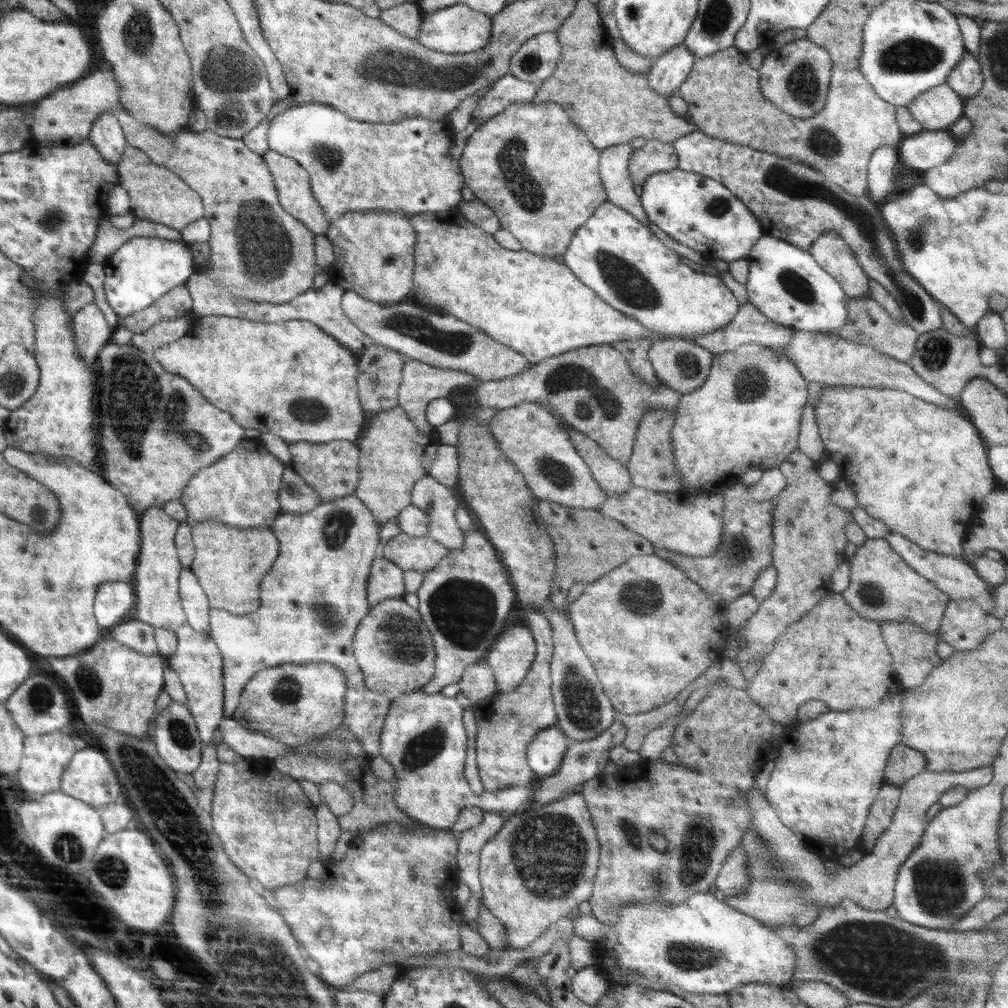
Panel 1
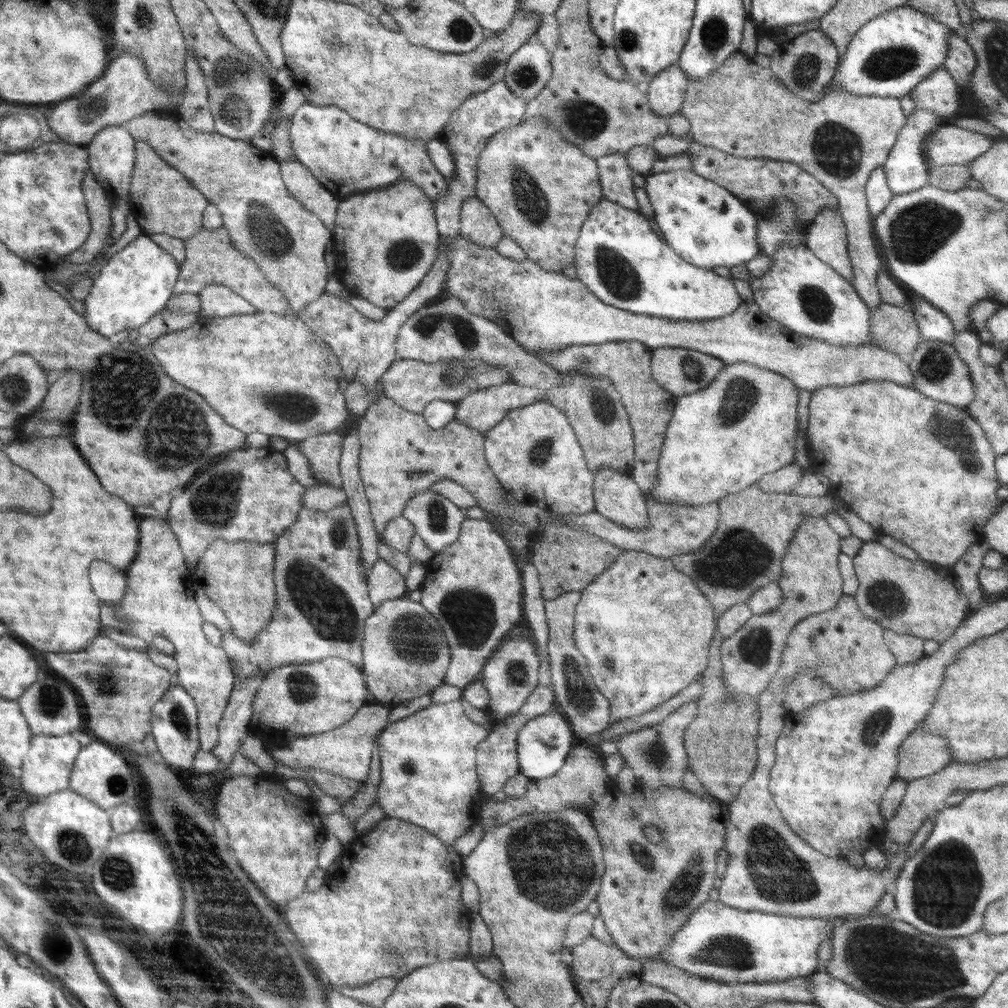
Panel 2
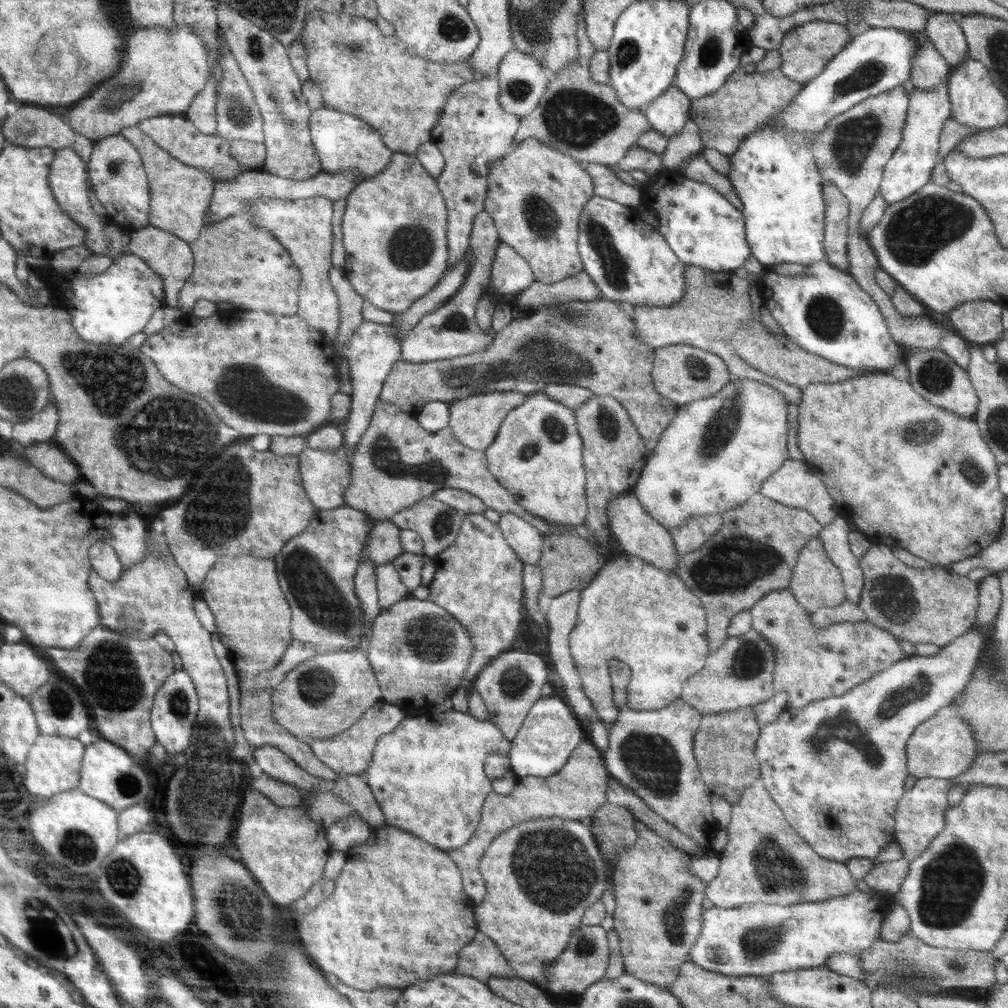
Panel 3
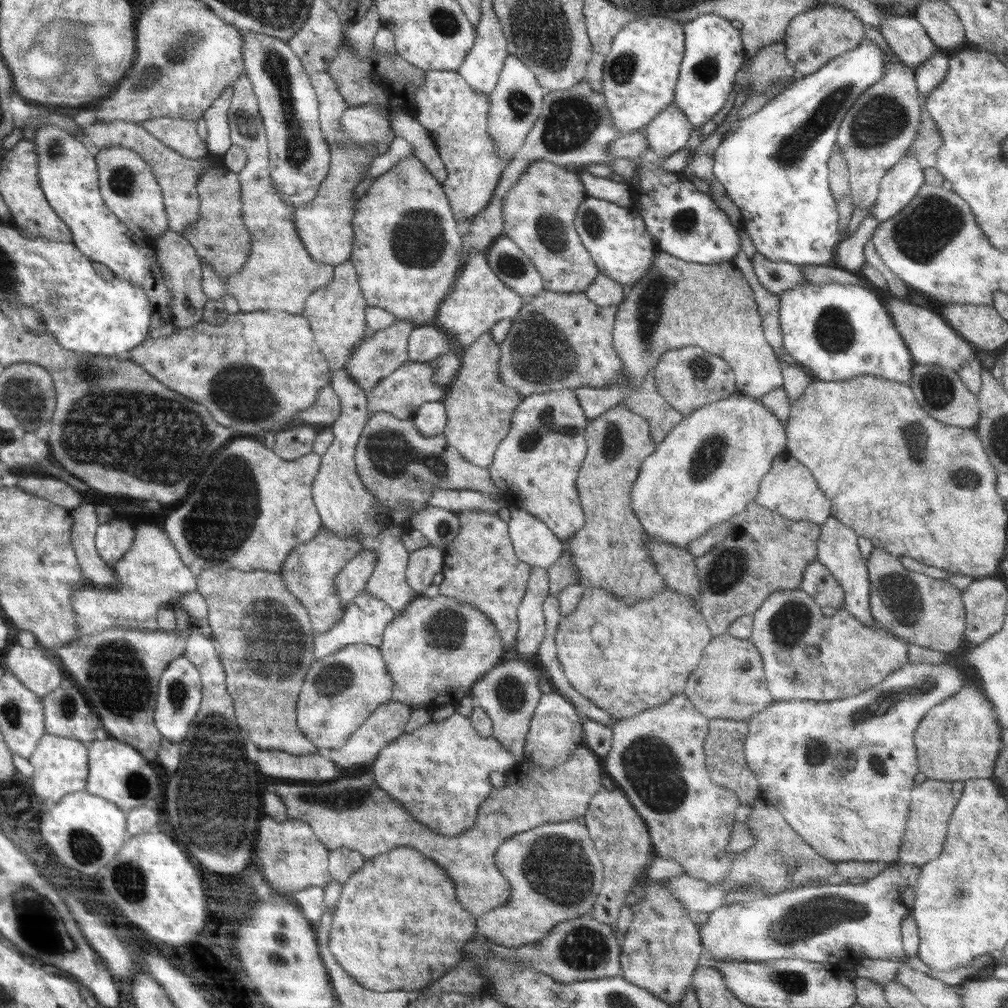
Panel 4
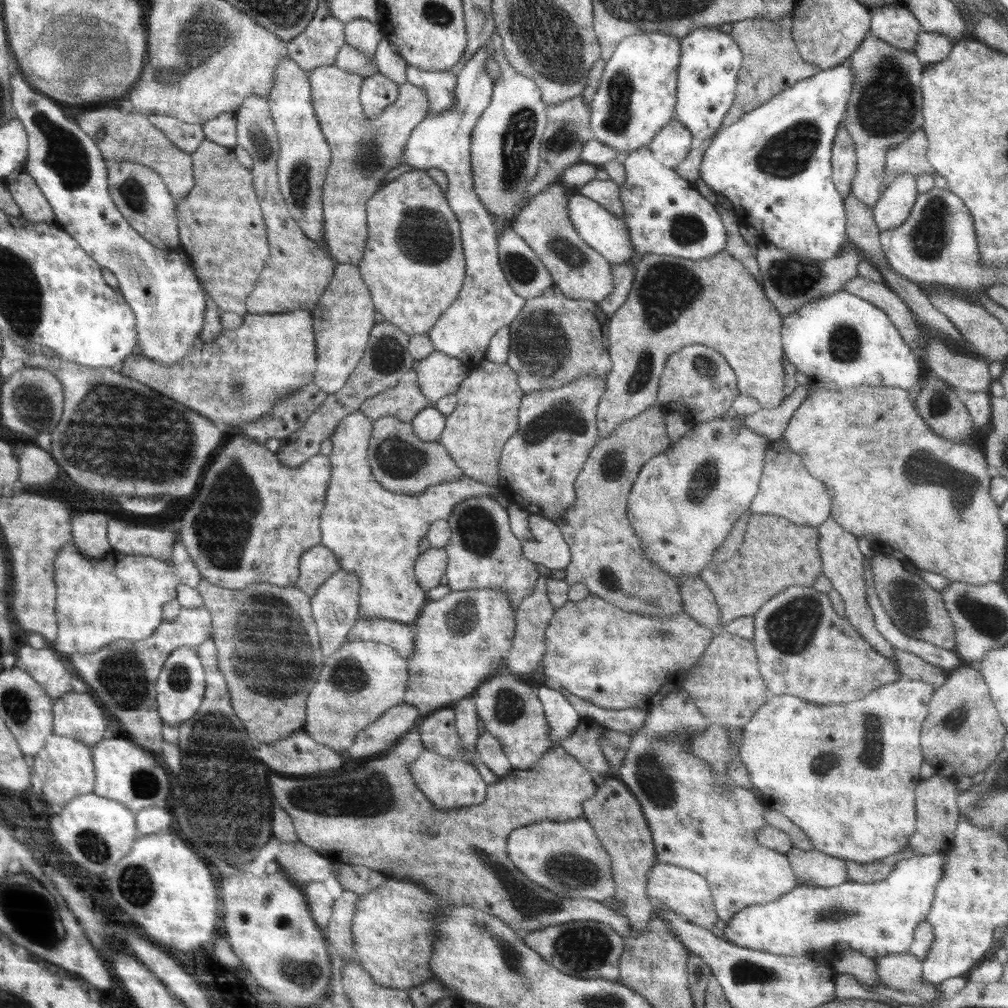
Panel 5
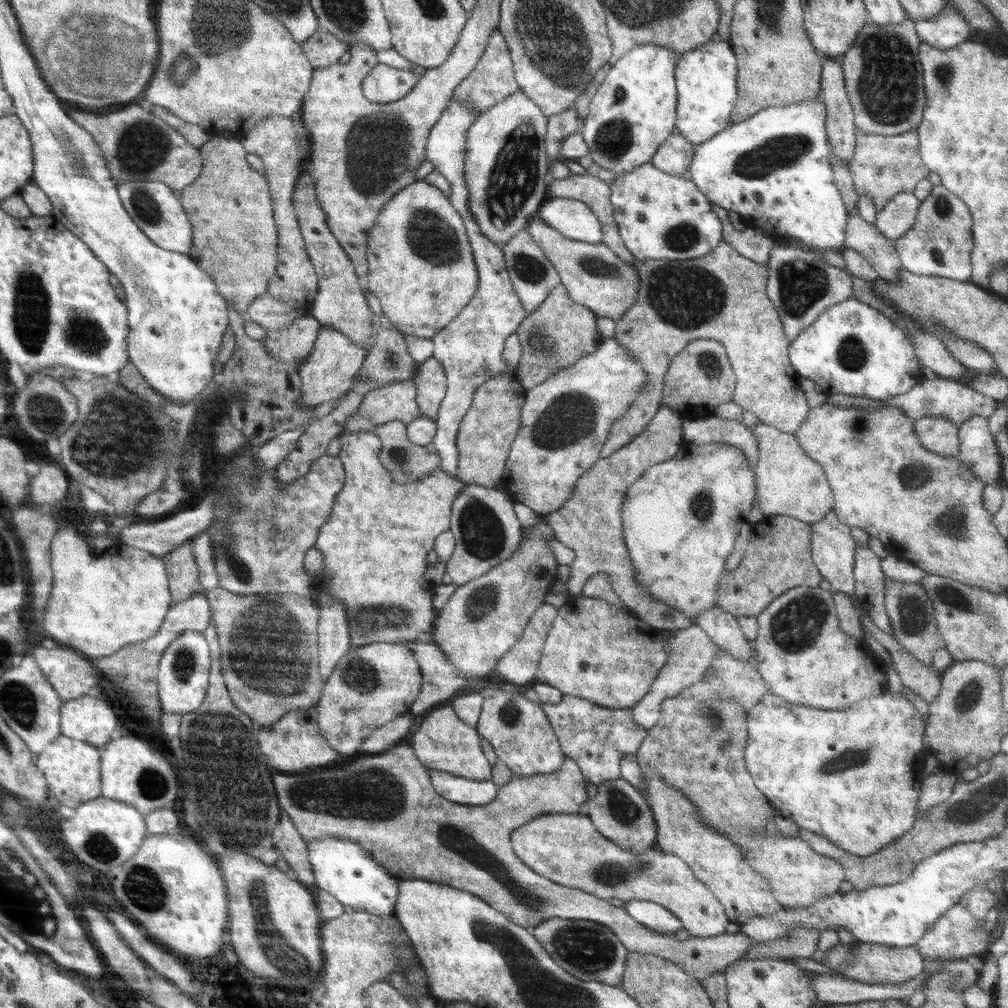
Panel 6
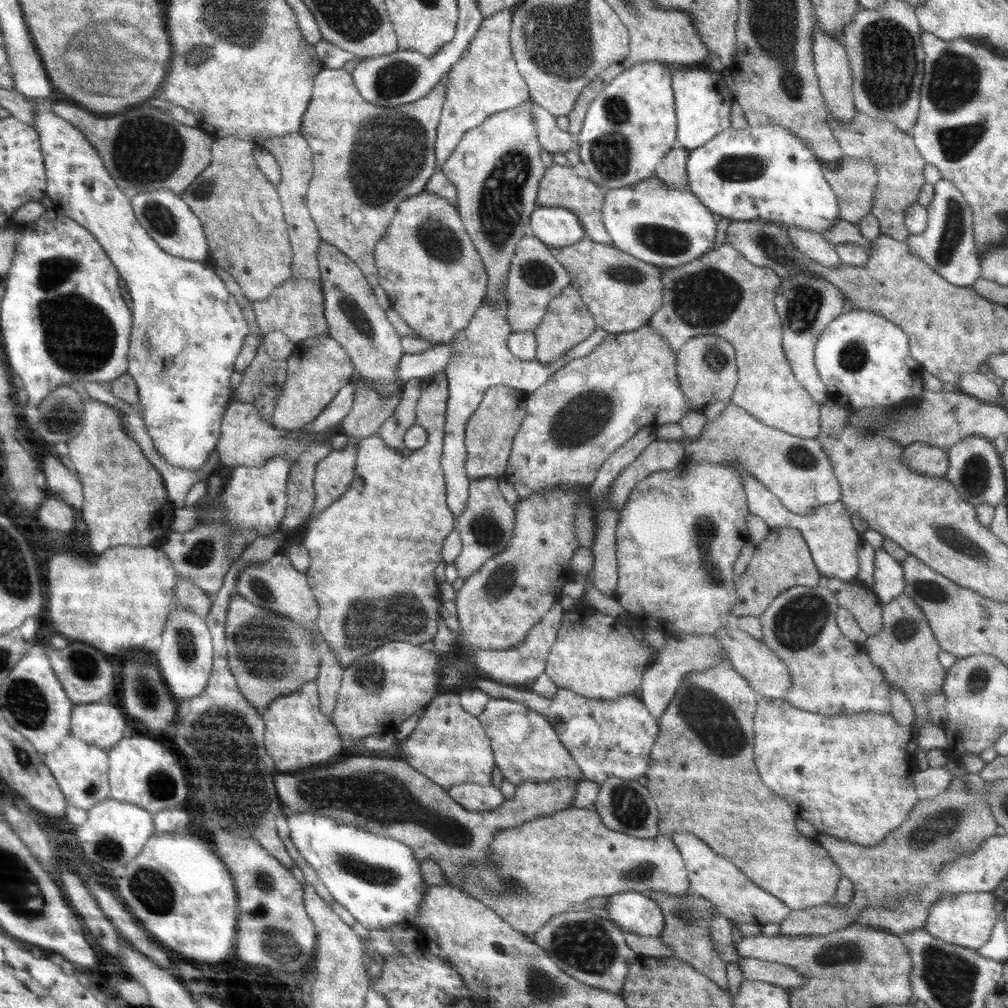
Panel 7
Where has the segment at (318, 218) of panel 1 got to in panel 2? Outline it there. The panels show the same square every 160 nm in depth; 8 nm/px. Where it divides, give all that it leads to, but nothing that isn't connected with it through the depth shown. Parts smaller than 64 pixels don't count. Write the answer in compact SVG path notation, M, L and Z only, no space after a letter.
M298 160L279 162L281 179L288 187L288 194L302 204L302 208L314 213L332 233L337 217L339 200L314 178L314 175Z

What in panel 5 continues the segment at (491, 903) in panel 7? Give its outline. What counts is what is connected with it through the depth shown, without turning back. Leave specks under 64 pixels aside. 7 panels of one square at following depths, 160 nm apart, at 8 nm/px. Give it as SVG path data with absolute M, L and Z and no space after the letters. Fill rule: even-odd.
M582 817L568 821L542 820L518 827L509 834L507 853L527 879L561 897L607 902L615 895L610 855L603 849L592 825ZM656 860L647 872L646 894L661 902L662 905L666 904L671 911L682 915L692 924L717 932L715 924L719 918L710 885L703 876L696 874L696 872Z

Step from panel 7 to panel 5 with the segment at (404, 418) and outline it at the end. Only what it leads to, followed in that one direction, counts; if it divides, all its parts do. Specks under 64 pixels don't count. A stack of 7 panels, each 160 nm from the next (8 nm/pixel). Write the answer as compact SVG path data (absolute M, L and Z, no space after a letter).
M385 416L373 421L367 457L374 478L386 490L393 493L419 495L429 486L459 479L464 475L443 444L439 441L420 440L413 433L411 423L402 422L393 416Z

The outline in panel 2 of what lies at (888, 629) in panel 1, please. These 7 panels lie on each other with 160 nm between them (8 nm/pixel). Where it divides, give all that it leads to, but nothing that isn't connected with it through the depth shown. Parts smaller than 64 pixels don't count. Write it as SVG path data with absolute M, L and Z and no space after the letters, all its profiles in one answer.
M886 628L883 630L883 639L898 665L908 664L927 656L923 649L925 639L918 636L898 634Z

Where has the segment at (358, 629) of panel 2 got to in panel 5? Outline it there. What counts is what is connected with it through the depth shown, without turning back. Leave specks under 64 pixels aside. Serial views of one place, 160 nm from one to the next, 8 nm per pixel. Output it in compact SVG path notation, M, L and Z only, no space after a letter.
M320 544L306 550L298 563L300 577L296 588L305 592L309 598L315 595L321 584L340 569L336 557L330 549Z

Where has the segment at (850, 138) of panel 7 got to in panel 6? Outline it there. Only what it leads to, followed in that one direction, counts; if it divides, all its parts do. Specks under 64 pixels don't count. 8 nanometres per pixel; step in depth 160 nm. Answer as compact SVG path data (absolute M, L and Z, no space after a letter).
M857 130L854 154L847 163L850 169L856 193L868 193L874 199L874 207L880 212L890 199L902 192L913 193L916 185L927 178L930 170L924 164L919 153L919 137L909 131L898 136L870 136Z

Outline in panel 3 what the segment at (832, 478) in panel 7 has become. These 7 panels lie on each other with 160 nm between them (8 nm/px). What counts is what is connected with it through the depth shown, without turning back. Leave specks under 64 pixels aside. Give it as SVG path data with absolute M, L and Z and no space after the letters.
M790 457L761 484L760 493L784 506L807 510L822 526L830 524L838 514L834 499L827 491L826 485L821 481L821 477L810 472L809 465L806 462L794 460Z

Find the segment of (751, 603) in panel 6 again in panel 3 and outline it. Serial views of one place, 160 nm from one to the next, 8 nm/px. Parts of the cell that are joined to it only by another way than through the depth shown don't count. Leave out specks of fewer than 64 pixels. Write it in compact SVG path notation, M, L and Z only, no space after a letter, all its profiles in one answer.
M761 493L752 495L741 506L722 512L722 516L723 526L711 536L709 543L705 543L696 551L678 556L675 572L701 601L707 619L709 648L712 650L720 648L730 637L727 628L736 614L753 608L754 604L769 592L790 587L800 551L810 540L818 536L824 527L807 510L784 506Z

